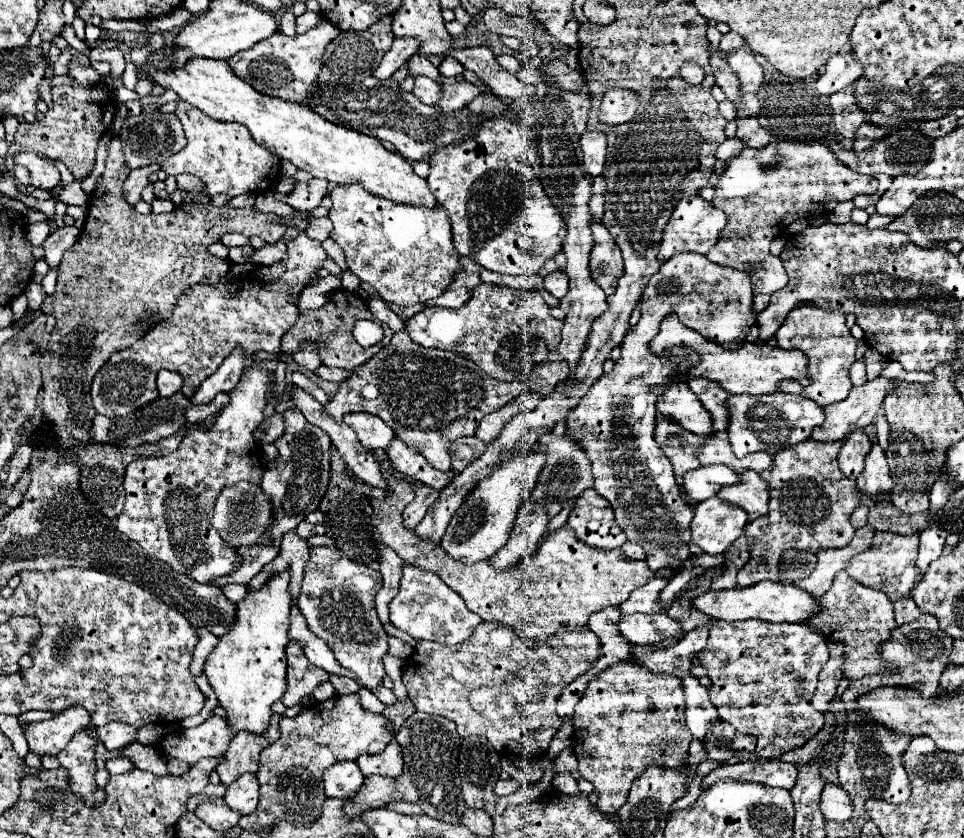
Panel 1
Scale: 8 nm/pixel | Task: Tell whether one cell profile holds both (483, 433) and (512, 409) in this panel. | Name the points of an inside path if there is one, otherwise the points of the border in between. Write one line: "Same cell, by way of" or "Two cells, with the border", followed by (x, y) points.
Same cell, by way of (497, 420)

